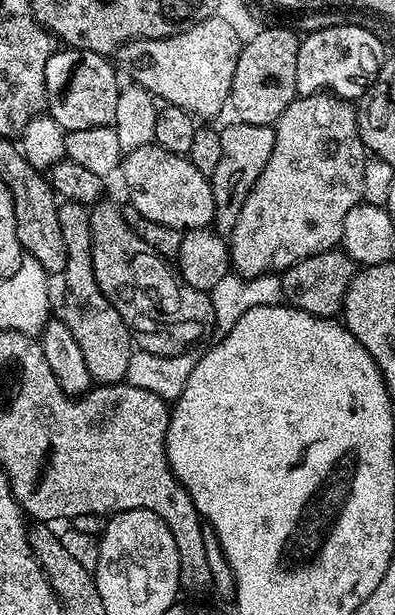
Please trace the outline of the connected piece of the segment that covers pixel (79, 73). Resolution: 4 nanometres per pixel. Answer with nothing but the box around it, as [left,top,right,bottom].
[45,50,121,132]

